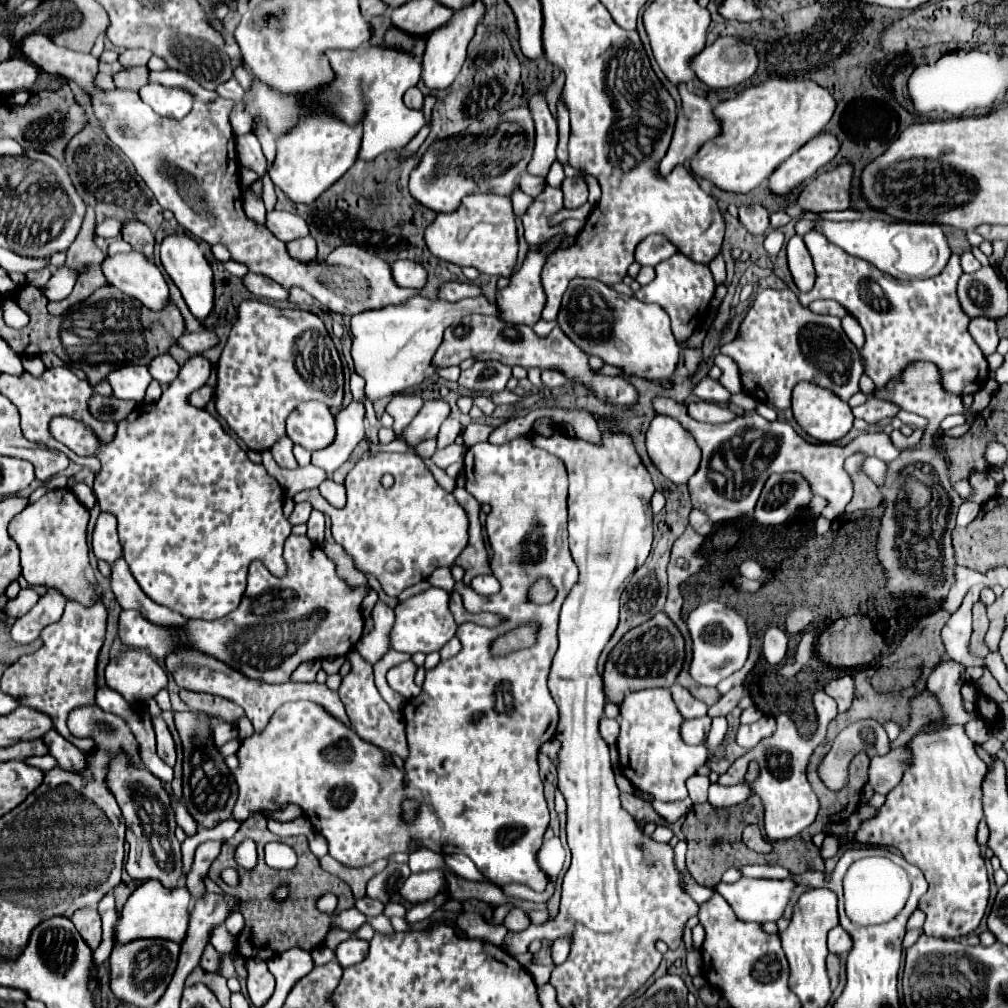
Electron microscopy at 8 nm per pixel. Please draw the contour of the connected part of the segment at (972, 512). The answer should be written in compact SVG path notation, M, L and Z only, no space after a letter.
M967 501L967 503L959 509L959 515L957 515L957 525L969 525L969 523L977 517L979 509L981 509L981 507L979 507L977 503Z

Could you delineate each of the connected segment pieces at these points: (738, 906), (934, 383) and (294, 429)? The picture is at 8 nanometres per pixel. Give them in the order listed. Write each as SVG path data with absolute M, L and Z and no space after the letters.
M741 877L735 883L719 883L715 891L731 905L743 921L779 921L795 889L793 879L753 879Z
M913 361L913 363L909 363L897 379L891 379L885 387L877 387L873 391L873 395L879 397L879 399L895 403L899 409L905 409L905 411L911 411L911 413L917 413L917 415L925 417L929 421L927 429L931 429L931 431L935 431L947 415L961 413L965 419L971 417L971 409L967 405L963 405L961 395L947 393L943 389L939 367L931 361Z
M307 401L297 405L287 419L287 435L307 451L325 449L335 441L335 417L327 405Z

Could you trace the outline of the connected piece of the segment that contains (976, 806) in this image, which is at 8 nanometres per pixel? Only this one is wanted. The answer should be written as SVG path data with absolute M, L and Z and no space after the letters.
M963 725L919 733L917 739L911 741L911 751L911 767L903 775L903 781L887 795L879 815L861 825L857 841L869 843L869 839L879 839L881 847L895 847L907 861L917 865L929 883L929 891L919 899L919 909L927 915L923 925L925 933L937 939L959 939L979 927L989 903L985 857L981 855L981 847L975 839L977 825L983 819L981 783L987 773L987 765L975 753L975 743L965 735Z

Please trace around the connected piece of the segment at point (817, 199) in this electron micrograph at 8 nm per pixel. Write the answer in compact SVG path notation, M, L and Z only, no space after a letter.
M839 165L833 171L821 173L807 187L803 187L797 195L797 203L803 209L811 209L817 213L849 209L851 183L853 183L853 165Z

